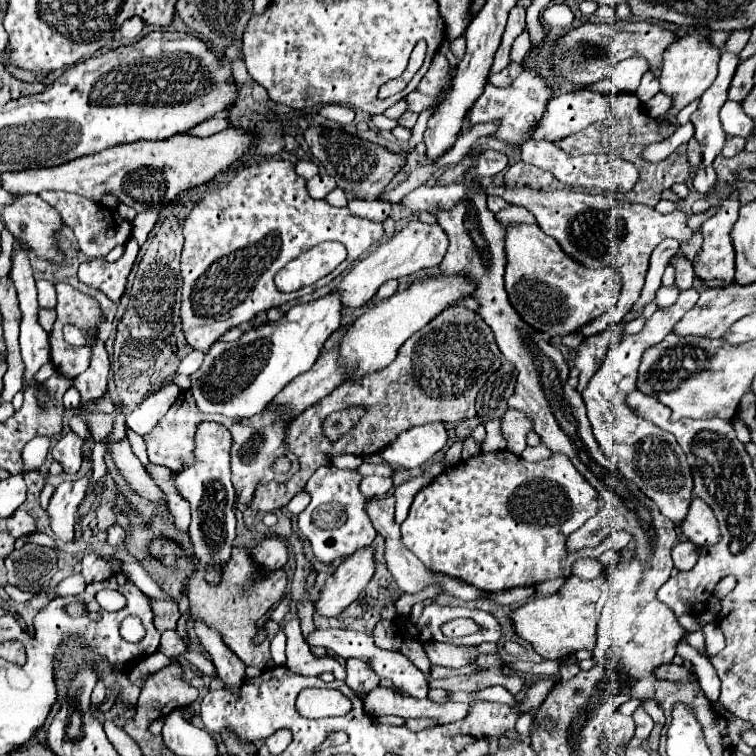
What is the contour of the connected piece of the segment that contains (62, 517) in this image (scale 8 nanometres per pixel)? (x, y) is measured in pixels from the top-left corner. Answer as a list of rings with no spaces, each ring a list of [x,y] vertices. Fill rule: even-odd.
[[[76,479],[70,483],[60,483],[50,497],[48,515],[52,531],[62,539],[70,541],[74,537],[74,523],[76,523],[76,509],[84,499],[88,479]]]

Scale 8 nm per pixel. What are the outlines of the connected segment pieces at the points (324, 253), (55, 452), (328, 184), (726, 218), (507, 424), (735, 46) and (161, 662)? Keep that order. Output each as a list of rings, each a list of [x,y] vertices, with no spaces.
[[[324,243],[290,261],[276,277],[274,283],[280,291],[298,291],[304,285],[312,285],[332,273],[346,259],[346,249],[342,243]]]
[[[68,431],[52,449],[52,457],[64,467],[64,473],[76,473],[82,463],[82,445],[84,439],[74,431]]]
[[[316,175],[306,183],[308,195],[314,199],[322,199],[326,197],[326,193],[332,191],[332,187],[336,187],[336,181],[330,175]]]
[[[724,201],[722,209],[702,225],[702,249],[694,271],[700,279],[734,279],[734,247],[730,229],[738,219],[738,201]]]
[[[508,409],[502,415],[502,437],[508,441],[508,451],[520,455],[526,447],[526,435],[530,433],[530,417],[522,417],[518,409]]]
[[[738,29],[738,31],[730,33],[730,39],[728,39],[728,43],[724,45],[724,49],[722,49],[722,51],[740,53],[740,51],[742,51],[742,47],[746,45],[748,37],[750,37],[750,29]]]
[[[157,651],[135,665],[135,667],[129,672],[129,680],[133,684],[137,684],[139,680],[144,679],[145,676],[155,674],[169,664],[170,660],[168,657]]]

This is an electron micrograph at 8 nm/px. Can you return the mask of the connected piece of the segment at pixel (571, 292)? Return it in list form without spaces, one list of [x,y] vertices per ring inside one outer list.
[[[508,225],[506,227],[506,291],[510,303],[522,319],[560,341],[566,333],[576,331],[588,321],[600,317],[618,303],[622,281],[616,269],[586,269],[572,261],[554,237],[548,237],[538,225]]]

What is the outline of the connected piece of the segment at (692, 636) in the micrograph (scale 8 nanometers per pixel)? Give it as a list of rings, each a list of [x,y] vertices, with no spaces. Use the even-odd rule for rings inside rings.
[[[698,631],[698,633],[686,633],[680,641],[688,643],[690,647],[694,647],[694,649],[698,649],[698,651],[704,649],[704,635],[702,635],[702,631]]]

